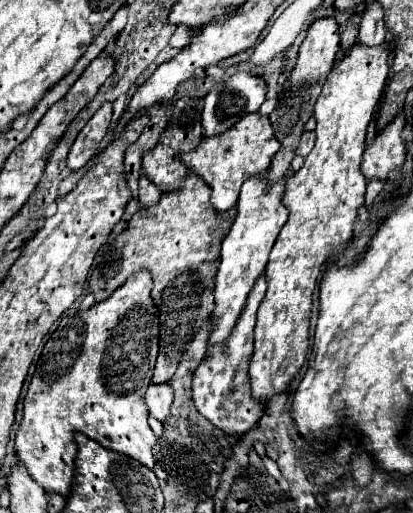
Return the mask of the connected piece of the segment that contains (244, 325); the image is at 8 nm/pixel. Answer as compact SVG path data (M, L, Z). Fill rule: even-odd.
M261 276L257 280L257 286L253 286L253 294L249 294L249 302L247 302L245 310L241 312L241 318L239 318L237 326L233 328L229 342L225 342L223 346L209 348L203 362L199 364L199 368L193 374L195 408L217 428L221 428L233 436L241 436L241 434L249 432L257 424L257 420L265 414L265 406L251 398L251 386L249 386L249 374L247 374L249 358L253 354L255 316L257 316L257 308L261 304L261 300L265 296L265 290L267 290L265 276Z

